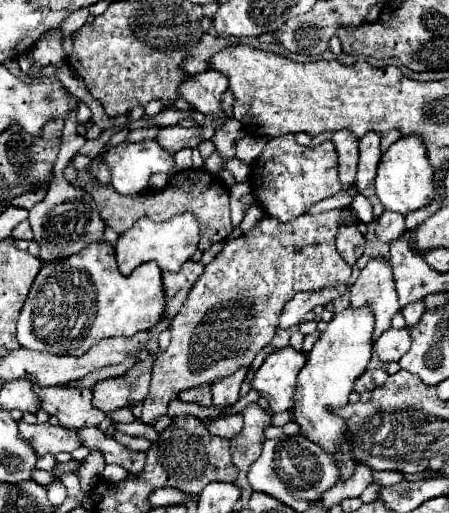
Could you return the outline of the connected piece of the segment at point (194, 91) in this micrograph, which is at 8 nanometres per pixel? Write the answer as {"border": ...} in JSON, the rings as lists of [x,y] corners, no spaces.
{"border":[[[214,69],[190,75],[186,77],[186,81],[182,81],[182,85],[178,85],[180,99],[188,101],[190,105],[194,105],[196,111],[204,115],[214,115],[218,125],[224,125],[226,121],[234,119],[228,117],[226,111],[222,109],[222,95],[226,89],[228,89],[228,79]]]}

